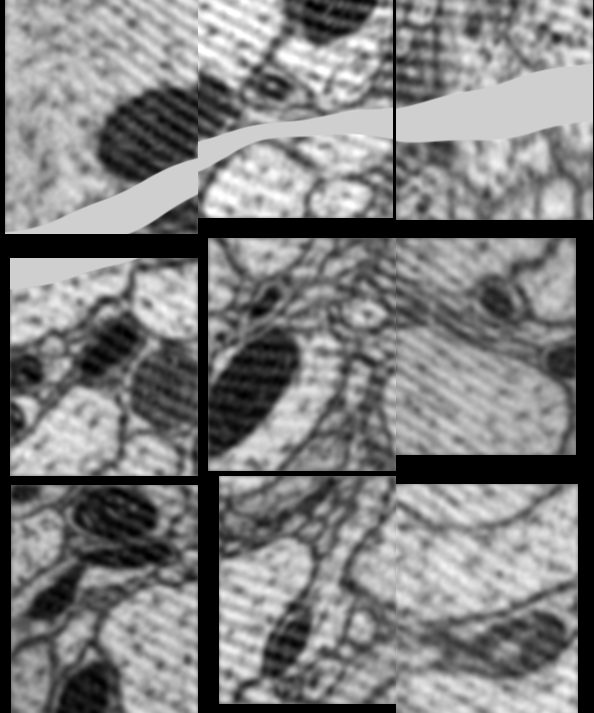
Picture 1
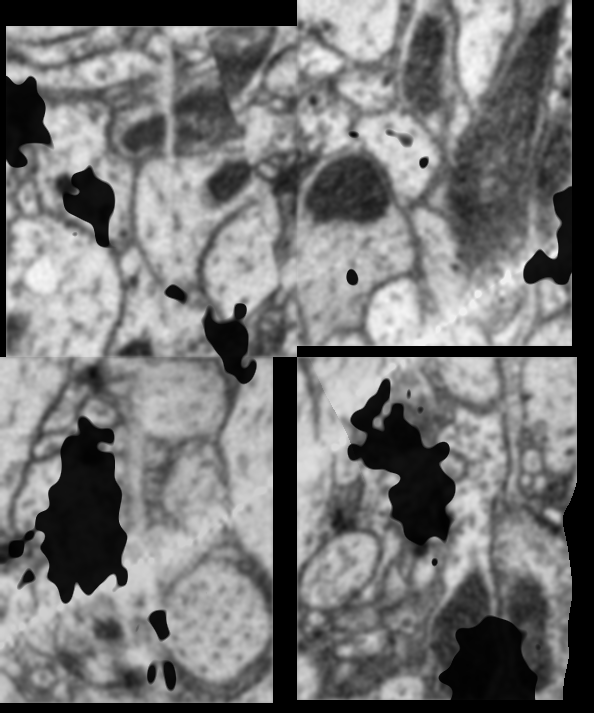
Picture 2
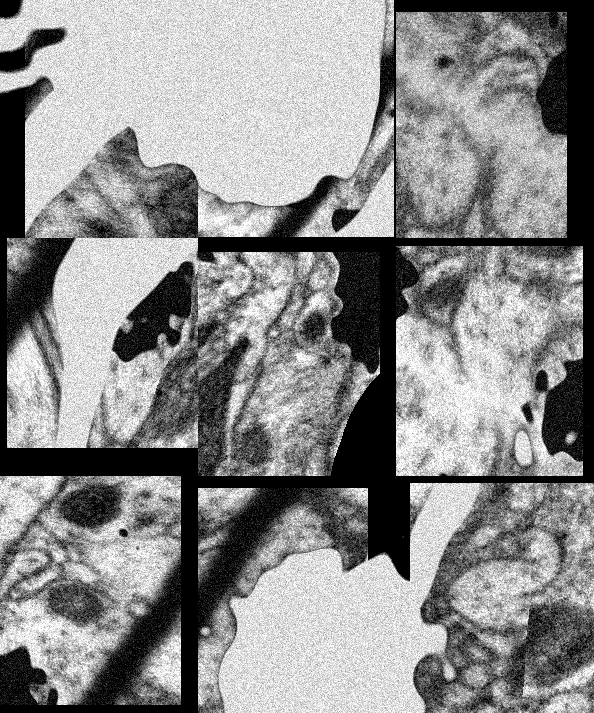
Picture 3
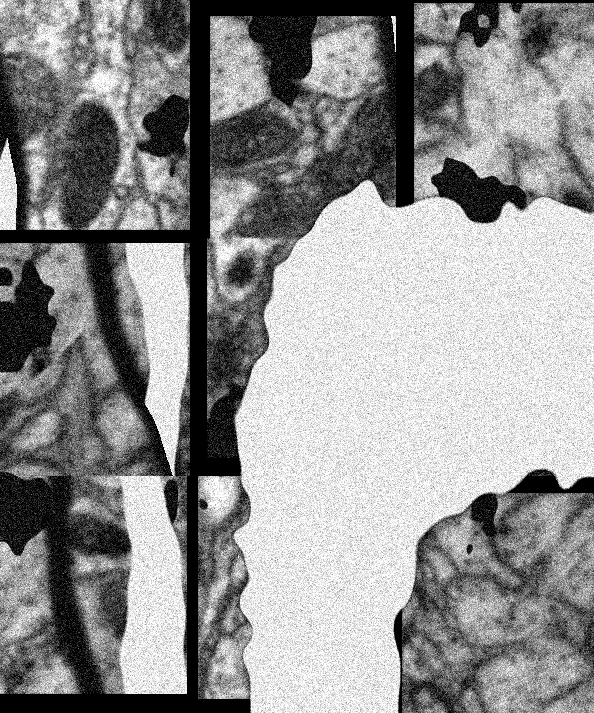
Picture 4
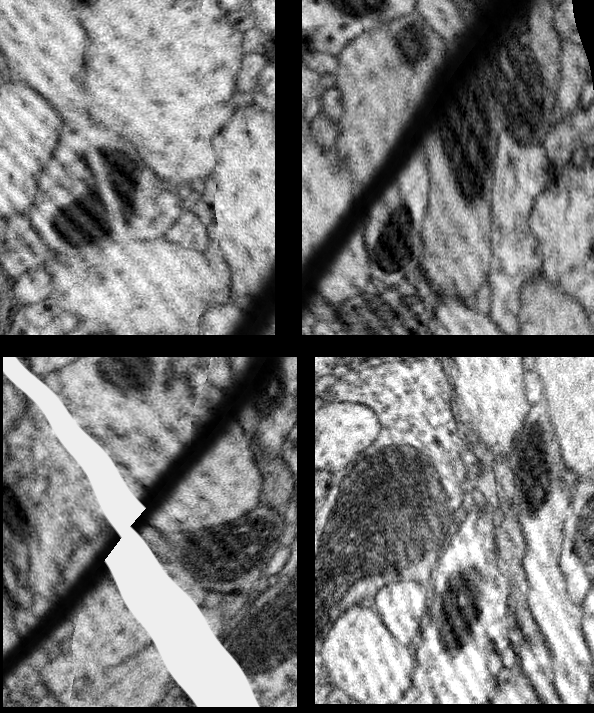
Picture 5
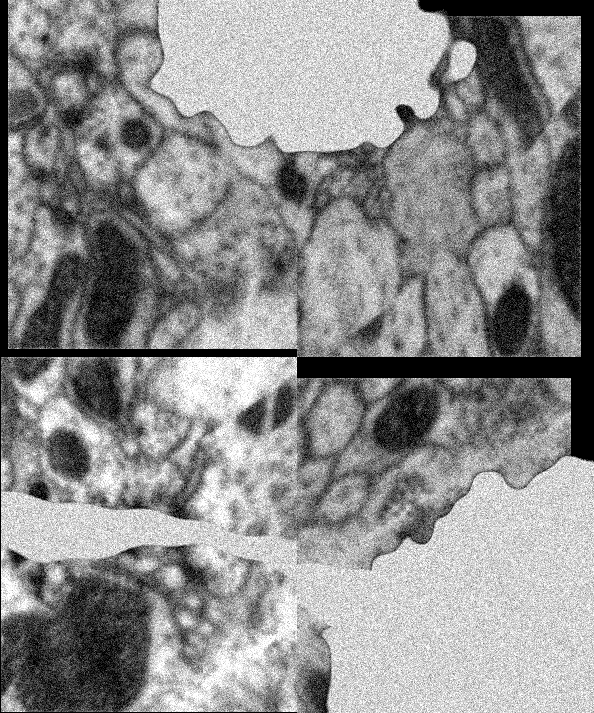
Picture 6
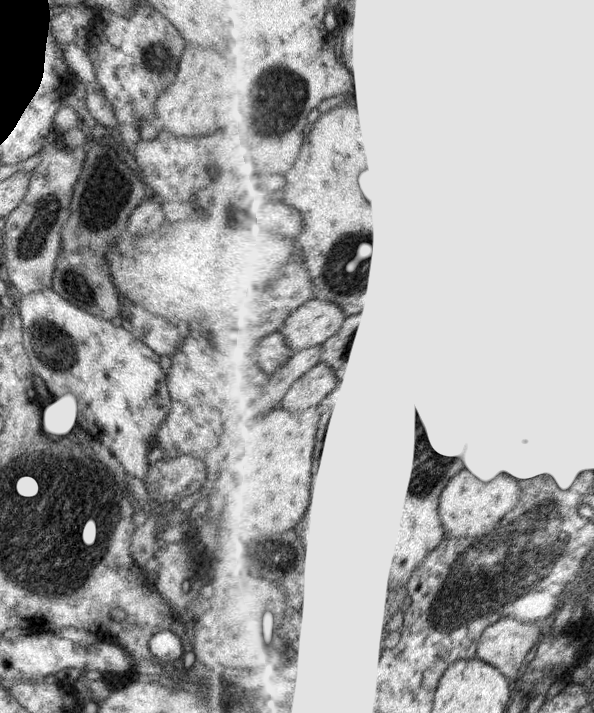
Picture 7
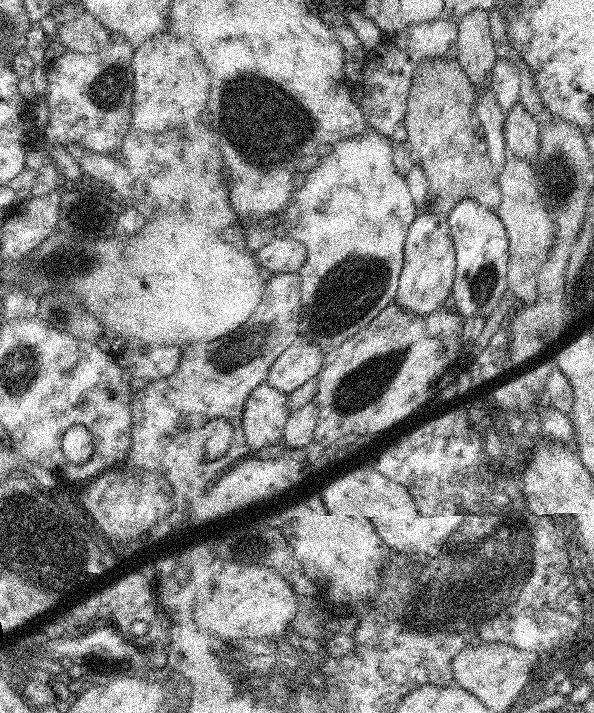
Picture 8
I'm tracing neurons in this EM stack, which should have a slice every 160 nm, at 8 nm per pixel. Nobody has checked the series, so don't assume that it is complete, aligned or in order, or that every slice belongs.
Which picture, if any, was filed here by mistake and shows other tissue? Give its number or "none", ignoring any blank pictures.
1

